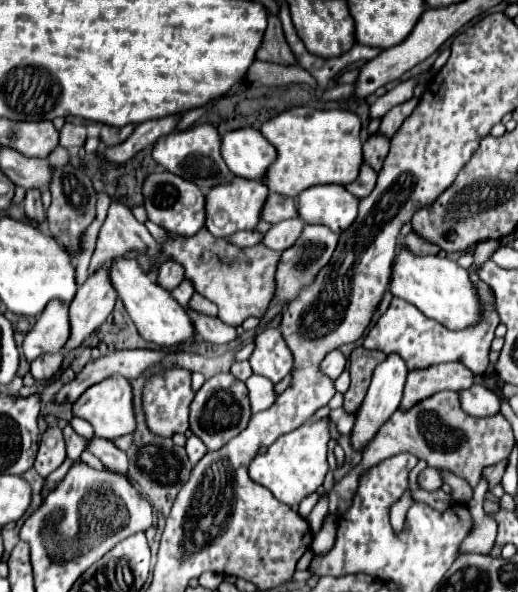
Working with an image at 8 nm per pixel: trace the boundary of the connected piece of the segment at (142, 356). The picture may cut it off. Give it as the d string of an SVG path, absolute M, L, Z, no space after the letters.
M124 349L124 351L112 351L108 355L102 355L96 361L88 361L82 373L78 373L72 383L64 385L56 393L56 401L58 403L76 401L88 387L116 373L126 379L136 379L146 369L162 363L168 355L172 353L162 349Z

